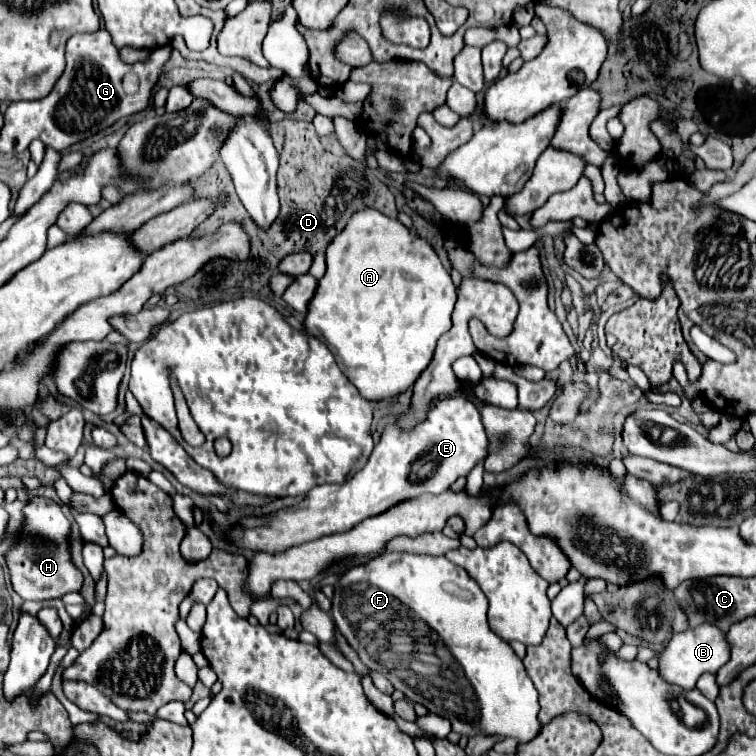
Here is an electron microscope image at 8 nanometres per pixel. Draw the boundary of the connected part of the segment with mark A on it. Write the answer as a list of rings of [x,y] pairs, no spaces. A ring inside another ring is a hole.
[[[362,209],[356,215],[352,215],[352,219],[346,223],[346,227],[328,245],[328,249],[326,249],[326,265],[328,265],[326,275],[320,279],[320,287],[316,289],[316,295],[312,297],[312,303],[308,305],[308,315],[304,319],[304,331],[310,333],[310,335],[316,335],[318,339],[322,339],[328,345],[339,368],[352,381],[352,385],[356,385],[356,389],[360,391],[360,395],[366,397],[368,401],[394,397],[394,395],[406,391],[408,387],[412,387],[414,381],[418,379],[418,375],[432,361],[438,337],[450,329],[450,325],[452,325],[450,315],[452,315],[454,305],[456,305],[454,283],[450,279],[450,273],[444,269],[444,265],[442,265],[438,253],[434,251],[434,247],[426,239],[422,239],[420,235],[416,235],[408,227],[404,227],[398,219],[390,219],[390,217],[382,215],[376,209]]]

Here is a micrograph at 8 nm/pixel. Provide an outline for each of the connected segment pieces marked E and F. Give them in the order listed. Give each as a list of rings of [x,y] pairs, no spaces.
[[[466,397],[436,399],[426,419],[412,429],[402,429],[398,423],[390,423],[368,463],[342,485],[328,483],[314,487],[306,501],[292,509],[272,513],[270,517],[240,519],[238,527],[232,531],[234,543],[256,551],[284,551],[296,543],[350,531],[364,519],[376,517],[398,503],[426,493],[444,493],[458,477],[468,477],[478,461],[488,457],[488,447],[490,439],[474,401]]]
[[[390,551],[342,573],[334,585],[330,613],[336,629],[366,667],[382,673],[394,689],[424,705],[430,713],[450,719],[452,729],[460,735],[498,733],[526,743],[540,733],[538,693],[512,647],[490,631],[486,609],[488,599],[478,583],[446,557]]]

